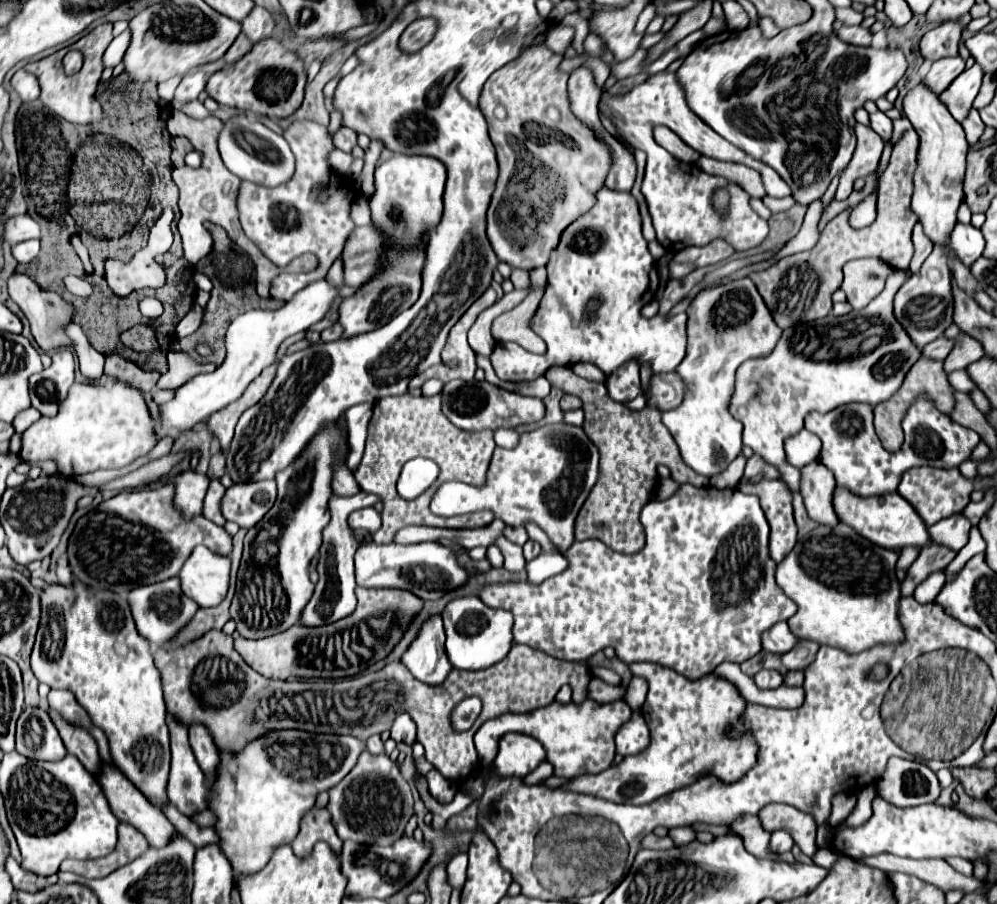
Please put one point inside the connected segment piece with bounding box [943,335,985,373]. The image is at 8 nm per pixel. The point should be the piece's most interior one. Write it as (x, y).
(966, 350)

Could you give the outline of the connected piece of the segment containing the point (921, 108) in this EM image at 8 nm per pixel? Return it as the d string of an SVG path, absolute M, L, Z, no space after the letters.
M923 83L911 89L903 101L903 111L911 121L915 133L919 135L919 153L915 169L915 189L911 207L923 223L925 235L947 249L947 239L957 223L957 209L963 201L963 175L965 175L965 155L969 145L965 141L963 127L951 117L945 105L933 95Z

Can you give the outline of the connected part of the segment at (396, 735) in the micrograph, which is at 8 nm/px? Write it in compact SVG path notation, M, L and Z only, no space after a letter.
M401 713L395 717L393 727L391 727L391 739L395 739L397 743L413 745L413 741L417 739L417 727L411 721L409 713Z

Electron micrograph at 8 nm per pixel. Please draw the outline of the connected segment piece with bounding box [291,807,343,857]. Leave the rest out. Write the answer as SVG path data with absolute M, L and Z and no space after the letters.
M319 807L311 809L309 813L305 813L305 817L301 819L301 829L299 829L295 841L291 843L291 847L299 857L307 857L317 841L325 841L325 843L331 845L331 849L337 855L341 853L341 845L343 843L337 837L333 825L331 825L329 811L327 809L319 809Z

